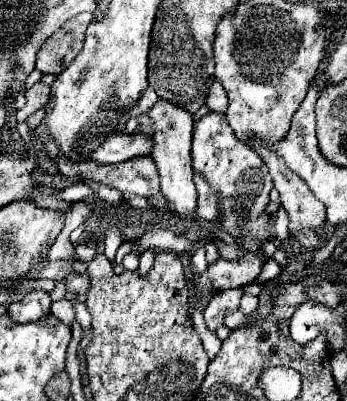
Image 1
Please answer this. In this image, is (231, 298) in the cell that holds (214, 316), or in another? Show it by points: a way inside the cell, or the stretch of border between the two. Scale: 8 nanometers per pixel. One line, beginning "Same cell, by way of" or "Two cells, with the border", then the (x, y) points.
Same cell, by way of (218, 305)

